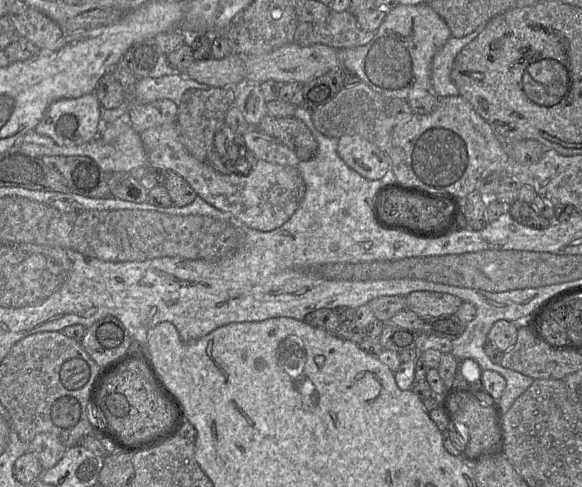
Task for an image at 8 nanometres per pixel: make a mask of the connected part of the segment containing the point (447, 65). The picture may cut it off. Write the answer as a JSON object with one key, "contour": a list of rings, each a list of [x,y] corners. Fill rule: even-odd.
{"contour":[[[482,23],[474,32],[463,37],[450,37],[445,45],[435,54],[432,62],[431,91],[438,98],[459,95],[459,91],[451,79],[451,70],[458,53],[473,41],[487,26]]]}

